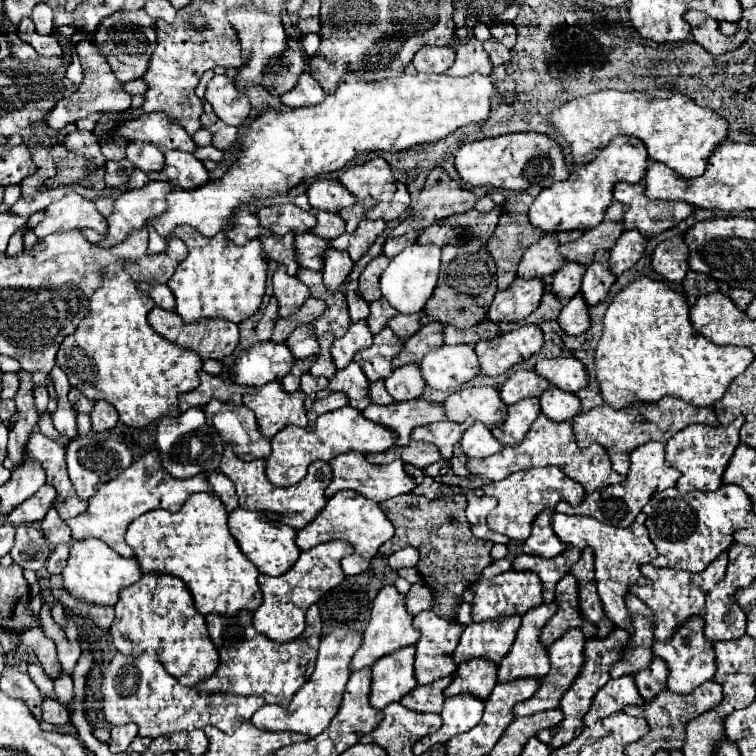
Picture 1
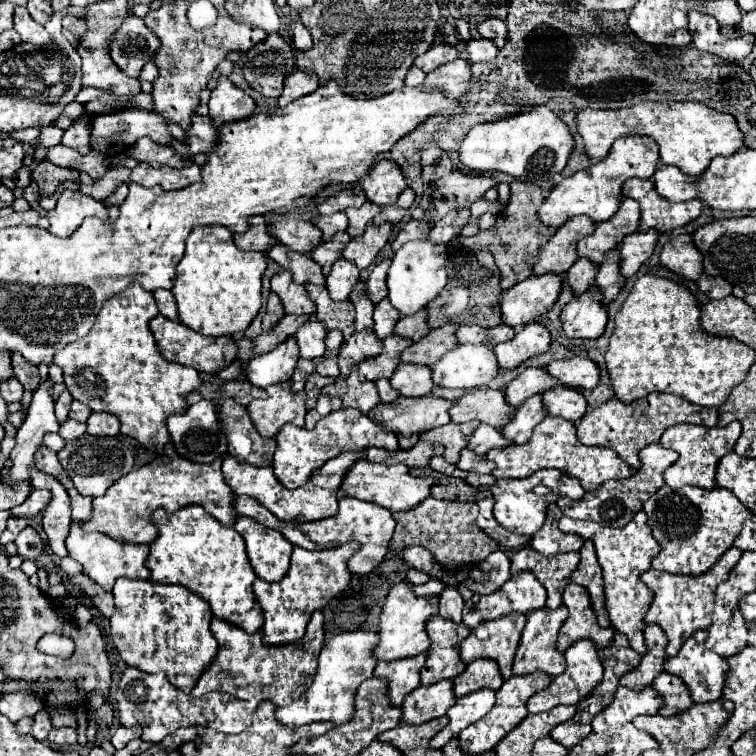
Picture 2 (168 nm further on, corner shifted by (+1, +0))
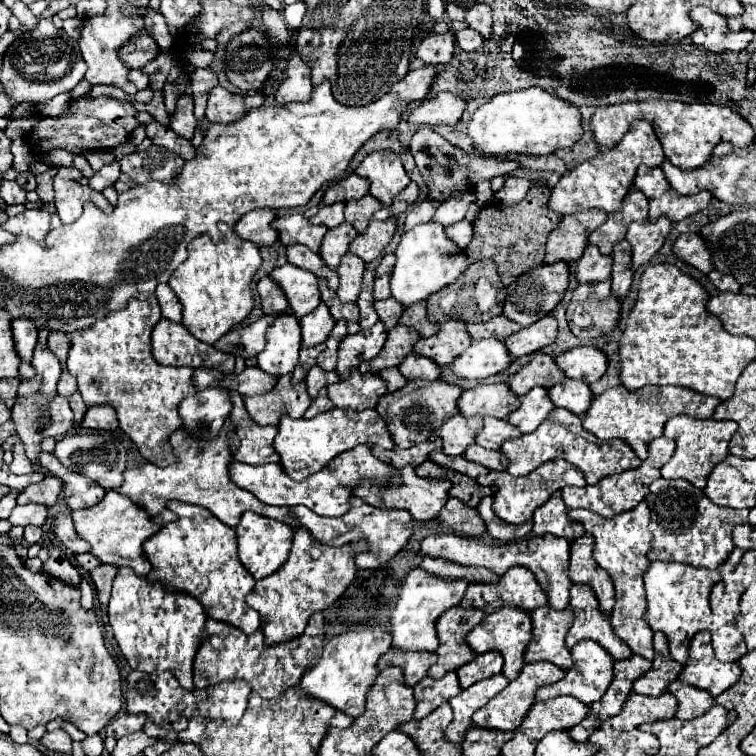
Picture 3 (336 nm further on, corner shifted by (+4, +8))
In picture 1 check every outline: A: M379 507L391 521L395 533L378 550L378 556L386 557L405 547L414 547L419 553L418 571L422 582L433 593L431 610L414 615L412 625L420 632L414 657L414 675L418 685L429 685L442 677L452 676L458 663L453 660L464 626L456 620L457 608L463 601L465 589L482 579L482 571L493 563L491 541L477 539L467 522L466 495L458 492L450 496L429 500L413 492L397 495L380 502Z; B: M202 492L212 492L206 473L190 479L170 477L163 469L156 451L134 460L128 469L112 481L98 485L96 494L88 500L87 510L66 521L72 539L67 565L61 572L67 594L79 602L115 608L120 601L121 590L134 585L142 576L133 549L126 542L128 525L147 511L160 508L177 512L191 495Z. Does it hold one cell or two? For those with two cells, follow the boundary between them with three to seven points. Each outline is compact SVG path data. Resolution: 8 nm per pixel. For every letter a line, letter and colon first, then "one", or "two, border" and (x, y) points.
A: two, border (429, 610), (432, 610), (439, 616), (455, 620)
B: two, border (72, 542), (86, 538), (99, 538), (122, 556), (133, 558)

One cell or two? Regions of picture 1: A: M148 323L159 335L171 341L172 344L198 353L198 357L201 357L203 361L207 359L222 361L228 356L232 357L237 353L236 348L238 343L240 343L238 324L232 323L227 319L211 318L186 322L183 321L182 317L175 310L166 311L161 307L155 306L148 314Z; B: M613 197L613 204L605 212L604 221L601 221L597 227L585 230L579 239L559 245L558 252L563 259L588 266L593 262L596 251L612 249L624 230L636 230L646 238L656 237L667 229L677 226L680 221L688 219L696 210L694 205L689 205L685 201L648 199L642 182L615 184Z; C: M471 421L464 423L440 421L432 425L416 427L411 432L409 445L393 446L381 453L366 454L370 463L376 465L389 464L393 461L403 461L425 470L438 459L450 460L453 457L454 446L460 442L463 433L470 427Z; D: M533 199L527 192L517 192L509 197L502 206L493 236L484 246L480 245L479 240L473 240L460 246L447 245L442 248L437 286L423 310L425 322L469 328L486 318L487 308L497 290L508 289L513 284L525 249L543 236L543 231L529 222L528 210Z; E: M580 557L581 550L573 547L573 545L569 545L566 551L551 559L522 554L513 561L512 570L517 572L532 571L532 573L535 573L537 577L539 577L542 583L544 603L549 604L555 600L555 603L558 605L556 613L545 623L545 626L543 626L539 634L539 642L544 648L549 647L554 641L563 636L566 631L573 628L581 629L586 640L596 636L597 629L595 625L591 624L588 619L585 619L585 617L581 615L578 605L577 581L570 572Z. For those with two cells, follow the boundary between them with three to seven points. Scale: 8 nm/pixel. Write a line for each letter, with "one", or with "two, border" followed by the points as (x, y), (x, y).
A: one
B: two, border (614, 200), (622, 202), (626, 207), (622, 214), (621, 222), (624, 229)
C: two, border (410, 440), (422, 439), (431, 442), (442, 457)
D: two, border (483, 246), (494, 260), (497, 289)
E: two, border (570, 572), (567, 572), (556, 583), (554, 599)

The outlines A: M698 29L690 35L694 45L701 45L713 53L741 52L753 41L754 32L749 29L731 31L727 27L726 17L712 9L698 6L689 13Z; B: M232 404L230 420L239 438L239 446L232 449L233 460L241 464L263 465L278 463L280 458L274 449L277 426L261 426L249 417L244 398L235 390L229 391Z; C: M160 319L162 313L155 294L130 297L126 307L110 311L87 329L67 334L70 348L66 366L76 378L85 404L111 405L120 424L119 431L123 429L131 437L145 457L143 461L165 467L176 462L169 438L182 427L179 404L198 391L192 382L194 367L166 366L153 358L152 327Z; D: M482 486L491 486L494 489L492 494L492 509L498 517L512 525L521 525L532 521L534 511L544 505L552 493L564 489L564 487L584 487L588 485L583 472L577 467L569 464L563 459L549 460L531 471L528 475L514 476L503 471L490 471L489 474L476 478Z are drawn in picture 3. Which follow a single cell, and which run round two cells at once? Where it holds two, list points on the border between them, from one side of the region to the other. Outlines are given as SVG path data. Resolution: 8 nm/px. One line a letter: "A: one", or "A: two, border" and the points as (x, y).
A: one
B: one
C: one
D: one

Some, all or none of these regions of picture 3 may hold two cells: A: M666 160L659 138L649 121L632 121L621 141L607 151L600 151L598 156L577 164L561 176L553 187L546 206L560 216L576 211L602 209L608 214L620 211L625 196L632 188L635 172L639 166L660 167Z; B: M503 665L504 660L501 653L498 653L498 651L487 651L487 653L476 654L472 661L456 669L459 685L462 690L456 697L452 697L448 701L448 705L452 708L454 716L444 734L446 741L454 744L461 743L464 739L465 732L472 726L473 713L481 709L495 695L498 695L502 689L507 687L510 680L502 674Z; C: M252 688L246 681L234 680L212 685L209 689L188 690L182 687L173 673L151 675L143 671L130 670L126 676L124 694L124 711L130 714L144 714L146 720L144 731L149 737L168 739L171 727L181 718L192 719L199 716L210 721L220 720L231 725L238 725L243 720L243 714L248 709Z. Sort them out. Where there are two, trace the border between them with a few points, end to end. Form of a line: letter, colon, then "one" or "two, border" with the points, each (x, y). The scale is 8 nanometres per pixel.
A: one
B: two, border (501, 674), (498, 673), (473, 682), (462, 690)
C: one

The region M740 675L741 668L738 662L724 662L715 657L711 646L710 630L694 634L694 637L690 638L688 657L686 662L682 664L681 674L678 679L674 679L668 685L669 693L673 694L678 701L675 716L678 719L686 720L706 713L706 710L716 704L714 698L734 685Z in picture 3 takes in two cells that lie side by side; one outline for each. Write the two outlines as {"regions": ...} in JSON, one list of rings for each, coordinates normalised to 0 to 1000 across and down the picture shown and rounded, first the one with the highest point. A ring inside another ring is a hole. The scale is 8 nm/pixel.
{"regions":[[[[939,833],[926,835],[913,844],[910,869],[897,894],[901,902],[948,923],[971,906],[979,893],[976,876],[958,876],[946,869]]],[[[899,898],[888,901],[884,906],[884,914],[896,923],[893,947],[897,951],[918,951],[923,946],[934,943],[934,939],[947,931],[944,923],[933,913],[911,907],[901,902]]]]}

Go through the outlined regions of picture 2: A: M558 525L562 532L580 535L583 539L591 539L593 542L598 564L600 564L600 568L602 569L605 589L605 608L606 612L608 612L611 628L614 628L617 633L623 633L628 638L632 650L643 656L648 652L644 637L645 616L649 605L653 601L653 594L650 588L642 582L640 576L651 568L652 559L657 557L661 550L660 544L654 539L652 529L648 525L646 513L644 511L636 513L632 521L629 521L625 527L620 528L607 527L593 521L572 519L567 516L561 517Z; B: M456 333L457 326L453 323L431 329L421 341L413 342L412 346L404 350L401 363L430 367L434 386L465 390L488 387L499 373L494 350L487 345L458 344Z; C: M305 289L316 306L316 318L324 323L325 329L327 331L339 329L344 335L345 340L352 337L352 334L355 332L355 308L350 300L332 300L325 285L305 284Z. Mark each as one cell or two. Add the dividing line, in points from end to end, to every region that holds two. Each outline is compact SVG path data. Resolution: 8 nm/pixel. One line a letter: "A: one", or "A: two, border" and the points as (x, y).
A: one
B: two, border (459, 344), (448, 350), (429, 366)
C: one

